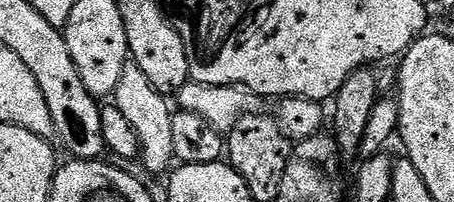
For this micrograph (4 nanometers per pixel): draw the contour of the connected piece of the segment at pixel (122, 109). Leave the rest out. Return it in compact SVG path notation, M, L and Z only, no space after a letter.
M132 62L123 66L123 74L119 77L119 86L115 86L111 97L116 104L119 114L131 122L131 130L135 130L137 141L141 143L139 159L148 172L165 174L174 167L175 157L173 147L175 142L171 139L171 118L174 109L169 108L170 101L147 79L147 74L139 70L139 66Z

